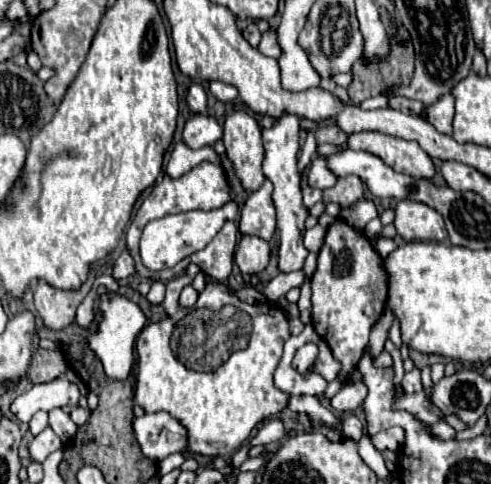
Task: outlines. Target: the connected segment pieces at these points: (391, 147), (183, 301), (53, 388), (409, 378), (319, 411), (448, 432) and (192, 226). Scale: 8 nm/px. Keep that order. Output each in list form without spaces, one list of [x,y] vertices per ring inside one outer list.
[[[355,132],[347,136],[347,146],[351,150],[365,150],[379,156],[397,172],[415,178],[433,178],[435,166],[429,154],[425,154],[417,142],[407,142],[379,132]]]
[[[187,286],[183,292],[181,292],[181,298],[179,298],[179,304],[185,306],[185,308],[191,308],[199,298],[199,292],[193,288],[193,286]]]
[[[61,376],[45,384],[35,384],[31,390],[17,396],[11,404],[11,412],[21,422],[29,422],[31,416],[39,410],[49,412],[53,408],[77,406],[77,402],[79,402],[79,388],[71,384],[65,376]]]
[[[415,368],[413,372],[407,372],[407,374],[405,374],[405,378],[403,378],[403,382],[401,382],[401,386],[403,386],[403,392],[405,392],[405,394],[415,394],[415,392],[421,392],[423,388],[421,388],[419,370]]]
[[[291,396],[287,408],[293,410],[293,412],[299,412],[299,414],[307,414],[311,418],[317,418],[317,420],[321,420],[325,424],[331,424],[333,428],[341,428],[339,420],[327,408],[321,406],[319,398],[313,398],[313,396]]]
[[[435,422],[435,424],[431,424],[431,434],[435,434],[437,438],[441,438],[441,440],[449,440],[449,438],[453,438],[455,436],[455,430],[449,426],[449,424],[445,424],[445,422]]]
[[[229,202],[223,208],[211,210],[211,212],[181,212],[171,214],[165,218],[157,218],[155,222],[149,222],[141,236],[141,260],[151,270],[165,270],[173,268],[179,260],[191,256],[193,252],[199,252],[215,238],[215,234],[221,230],[221,226],[229,220],[237,218],[237,204]]]

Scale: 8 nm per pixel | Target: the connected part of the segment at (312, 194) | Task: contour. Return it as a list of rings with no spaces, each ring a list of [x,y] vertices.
[[[311,186],[303,188],[303,206],[309,210],[313,208],[317,202],[321,202],[321,190],[315,190]]]

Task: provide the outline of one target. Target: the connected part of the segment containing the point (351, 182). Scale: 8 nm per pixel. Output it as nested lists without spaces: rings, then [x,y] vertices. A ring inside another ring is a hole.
[[[349,174],[349,176],[341,176],[337,178],[337,184],[323,190],[323,202],[337,202],[341,204],[341,208],[351,206],[355,200],[359,200],[363,196],[363,182],[359,176]]]

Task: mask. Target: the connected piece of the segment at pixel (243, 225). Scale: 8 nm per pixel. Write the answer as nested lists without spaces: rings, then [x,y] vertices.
[[[265,180],[261,188],[249,194],[241,208],[239,230],[241,234],[255,234],[263,240],[271,240],[275,232],[275,206],[271,200],[271,180]]]

